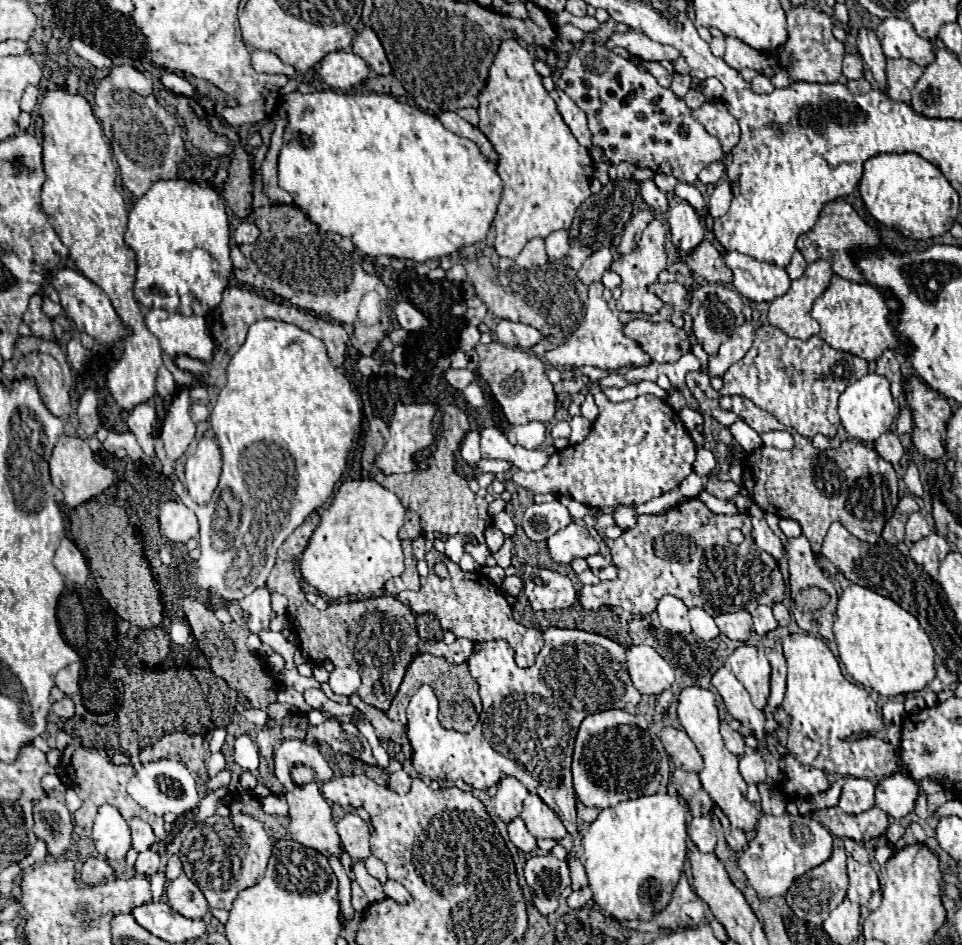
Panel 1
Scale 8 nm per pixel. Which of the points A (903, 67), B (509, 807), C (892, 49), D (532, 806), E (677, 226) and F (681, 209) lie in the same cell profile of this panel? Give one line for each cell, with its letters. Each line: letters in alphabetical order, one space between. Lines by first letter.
A
B
C
D
E F

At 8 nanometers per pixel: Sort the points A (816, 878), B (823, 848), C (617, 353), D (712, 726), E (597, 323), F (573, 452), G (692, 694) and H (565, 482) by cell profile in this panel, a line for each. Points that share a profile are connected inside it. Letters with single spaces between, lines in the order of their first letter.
A
B
C E
D G
F H

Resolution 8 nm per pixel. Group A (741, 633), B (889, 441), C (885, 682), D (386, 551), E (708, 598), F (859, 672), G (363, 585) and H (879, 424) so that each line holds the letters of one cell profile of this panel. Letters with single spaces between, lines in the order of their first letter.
A
B
C F
D G
E
H

